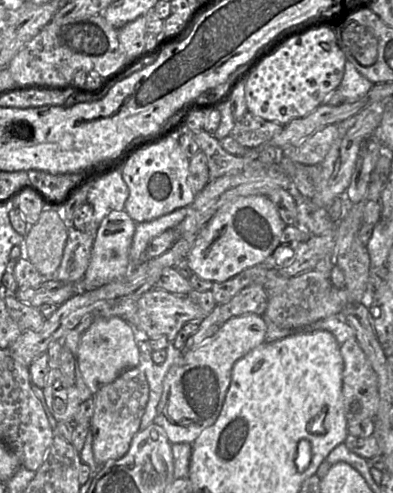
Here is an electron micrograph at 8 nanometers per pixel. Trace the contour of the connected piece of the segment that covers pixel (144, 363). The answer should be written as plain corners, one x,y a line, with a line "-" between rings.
139,340
138,346
139,365
137,367
139,367
145,374
149,385
149,399
140,424
140,430
142,431
154,423
154,418
157,413
157,406
163,393
164,379
170,368
180,356
181,350
178,350
174,346
173,342
169,342
166,349
166,360
162,364
155,364
152,360
153,350
148,344
147,340

